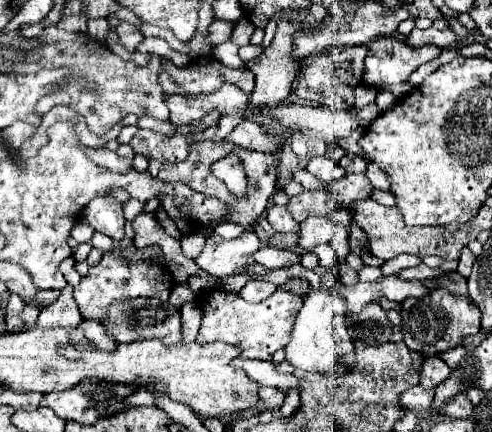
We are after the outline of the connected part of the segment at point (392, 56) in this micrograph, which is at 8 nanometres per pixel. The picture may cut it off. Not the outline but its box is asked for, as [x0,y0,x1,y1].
[362,37,441,87]

